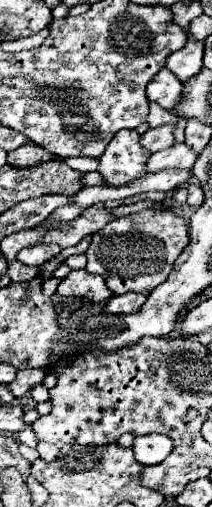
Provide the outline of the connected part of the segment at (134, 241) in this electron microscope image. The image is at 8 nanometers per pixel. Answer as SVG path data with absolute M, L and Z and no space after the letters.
M142 209L134 215L110 221L100 233L92 235L92 243L86 251L86 271L102 275L108 289L116 295L128 291L148 293L168 277L176 257L188 245L188 239L188 225L180 215L172 211L162 213L156 209Z

